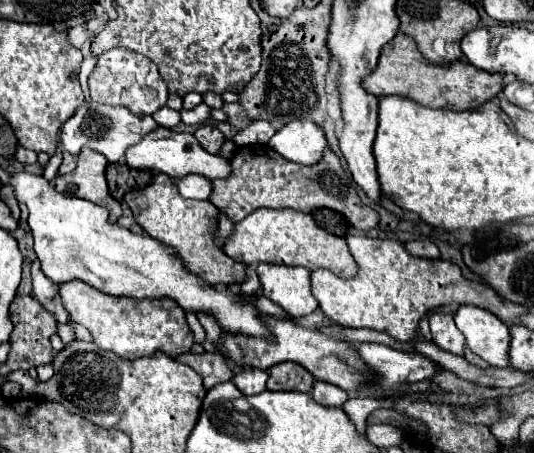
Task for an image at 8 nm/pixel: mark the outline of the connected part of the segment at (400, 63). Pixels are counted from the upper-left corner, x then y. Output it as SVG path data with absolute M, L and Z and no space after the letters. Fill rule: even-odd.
M398 32L388 44L382 46L380 60L376 72L368 74L362 80L364 88L376 96L408 96L416 100L418 104L424 104L428 108L446 108L446 110L472 110L482 106L484 102L496 98L504 88L504 74L492 74L486 70L480 70L468 62L450 62L450 64L432 64L428 62L420 50L416 48L416 42L406 36L404 32Z

